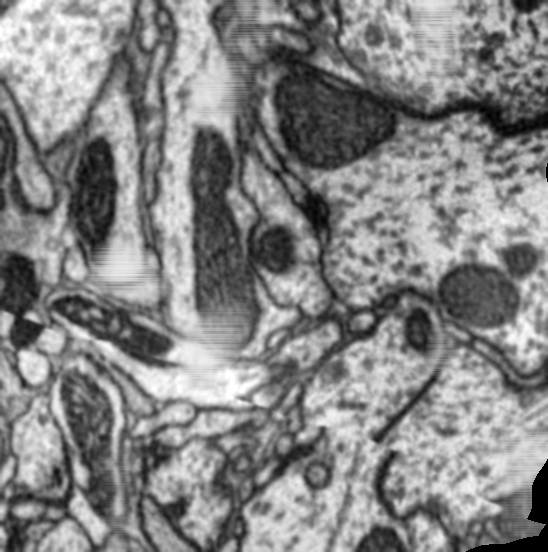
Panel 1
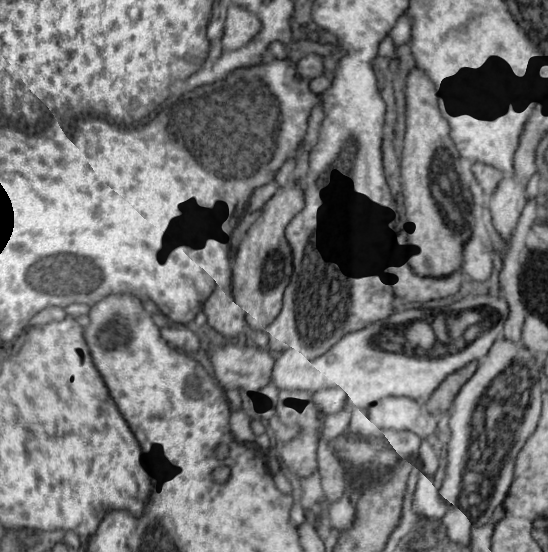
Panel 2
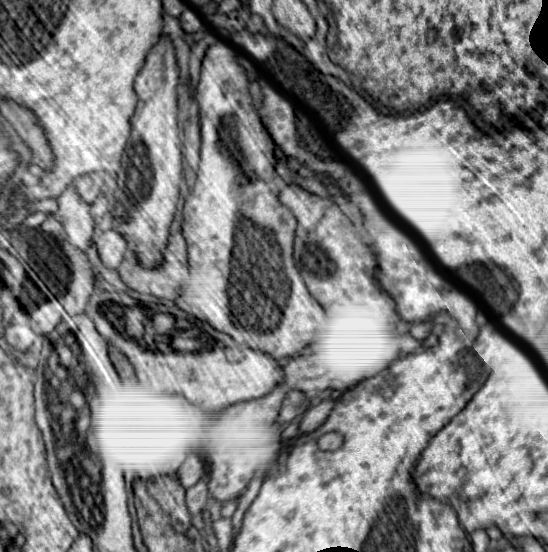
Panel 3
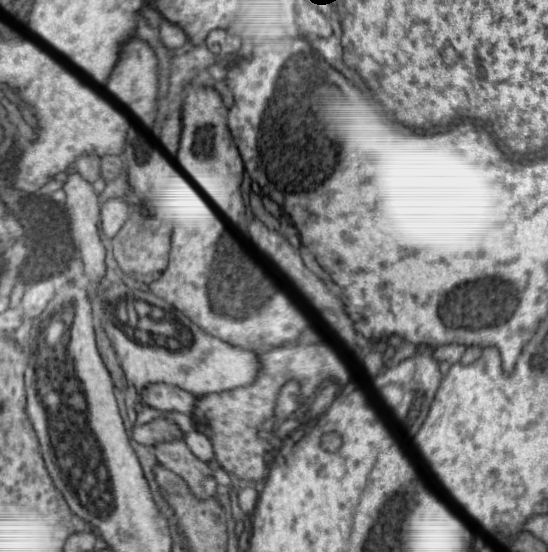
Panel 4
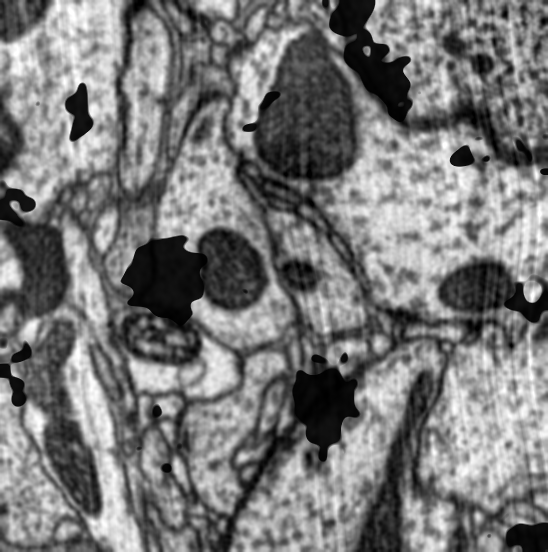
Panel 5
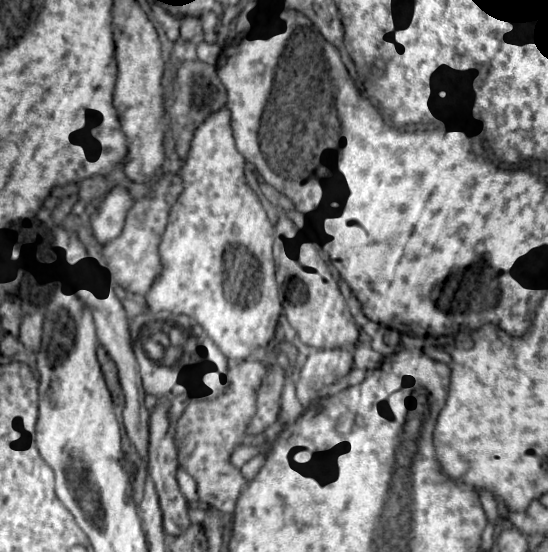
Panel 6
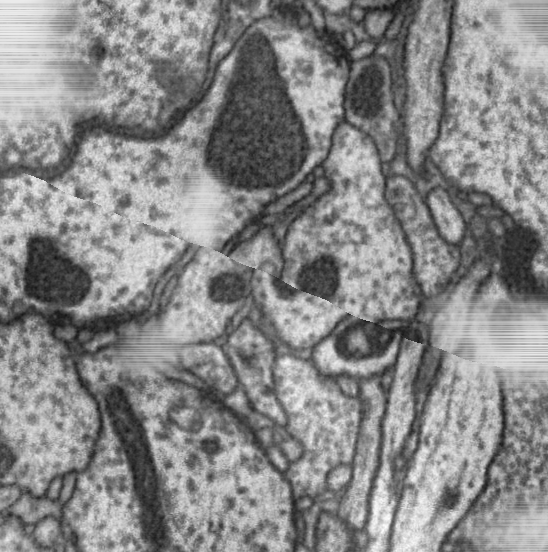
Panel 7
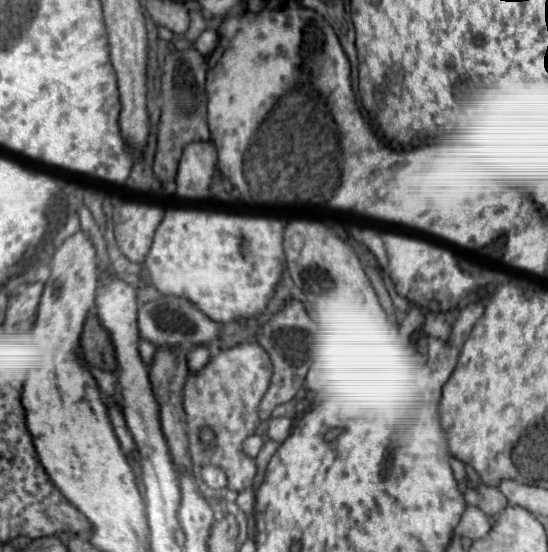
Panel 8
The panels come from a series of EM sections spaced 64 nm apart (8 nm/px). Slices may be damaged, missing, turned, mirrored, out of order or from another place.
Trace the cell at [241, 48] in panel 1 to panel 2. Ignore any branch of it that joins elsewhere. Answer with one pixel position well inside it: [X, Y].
[312, 65]

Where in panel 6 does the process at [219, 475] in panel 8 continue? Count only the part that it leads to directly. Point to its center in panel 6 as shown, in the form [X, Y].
[188, 487]

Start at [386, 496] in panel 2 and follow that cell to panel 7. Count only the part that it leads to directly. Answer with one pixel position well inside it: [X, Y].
[332, 540]

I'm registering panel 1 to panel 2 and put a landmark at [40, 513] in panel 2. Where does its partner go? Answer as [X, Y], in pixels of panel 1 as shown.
[487, 493]

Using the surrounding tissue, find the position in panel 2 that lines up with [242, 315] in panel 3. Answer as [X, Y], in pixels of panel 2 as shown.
[333, 315]

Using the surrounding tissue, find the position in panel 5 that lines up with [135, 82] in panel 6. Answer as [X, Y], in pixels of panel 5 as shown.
[143, 74]

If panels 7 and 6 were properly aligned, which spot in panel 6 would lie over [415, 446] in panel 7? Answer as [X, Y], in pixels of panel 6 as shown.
[122, 457]

